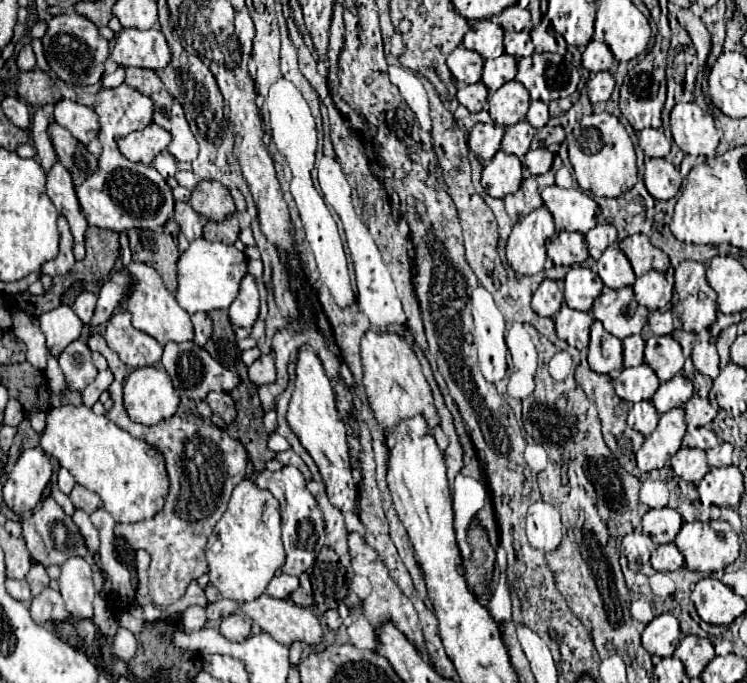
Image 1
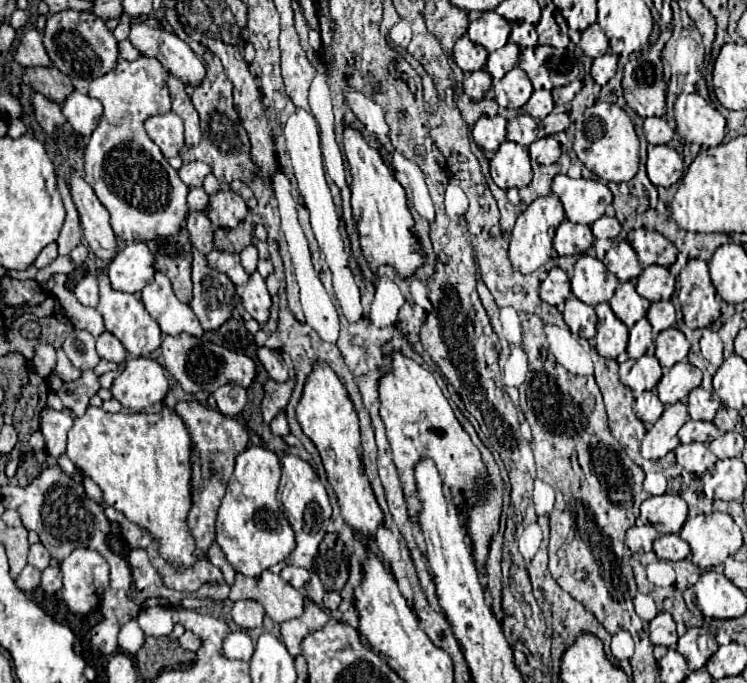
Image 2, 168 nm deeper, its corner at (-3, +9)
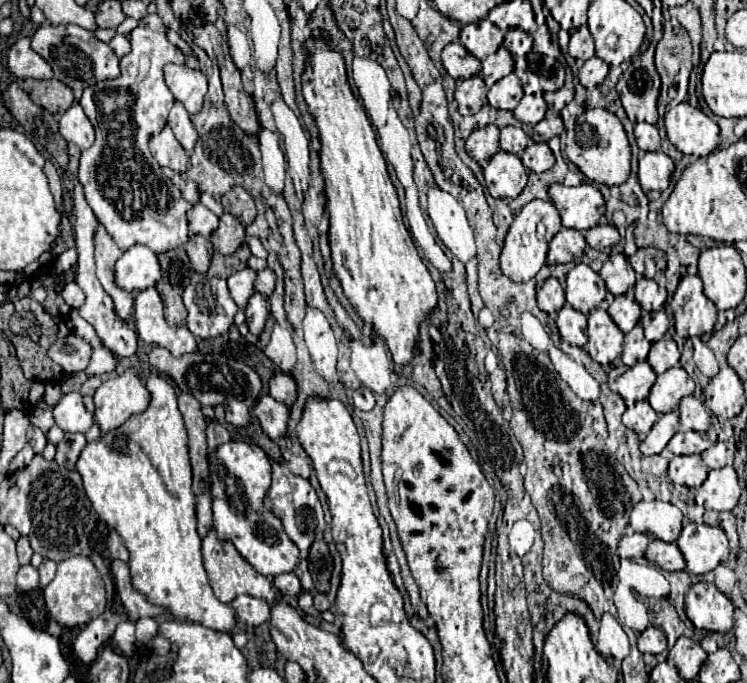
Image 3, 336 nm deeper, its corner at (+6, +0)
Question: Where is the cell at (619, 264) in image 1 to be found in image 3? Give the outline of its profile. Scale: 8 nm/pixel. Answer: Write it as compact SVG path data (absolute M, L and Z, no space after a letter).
M611 255L603 263L599 275L605 281L609 293L613 295L623 295L635 285L635 271L631 271L625 255Z

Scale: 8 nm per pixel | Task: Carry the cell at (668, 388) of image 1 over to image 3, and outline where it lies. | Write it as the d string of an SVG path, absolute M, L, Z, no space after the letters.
M673 367L663 375L657 375L657 381L649 393L649 403L655 413L669 413L679 409L679 401L691 395L695 381L685 373L683 367Z

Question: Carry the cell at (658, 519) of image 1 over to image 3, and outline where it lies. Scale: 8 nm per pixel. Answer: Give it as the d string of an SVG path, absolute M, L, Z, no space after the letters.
M639 501L631 511L629 525L637 533L651 535L661 541L677 541L681 533L683 513L663 501Z

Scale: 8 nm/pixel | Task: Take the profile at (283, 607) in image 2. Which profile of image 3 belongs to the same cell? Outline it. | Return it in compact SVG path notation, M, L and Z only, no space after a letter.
M211 529L209 535L203 539L203 561L205 561L205 569L211 581L211 587L215 591L215 597L221 603L231 603L237 595L251 595L257 599L263 599L267 603L275 603L277 601L277 591L273 591L273 583L259 575L237 551L231 543L219 543L219 539L215 537L215 531Z

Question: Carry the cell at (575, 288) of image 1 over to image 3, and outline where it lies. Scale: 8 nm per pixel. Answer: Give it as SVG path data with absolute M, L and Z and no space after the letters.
M579 263L567 273L565 295L567 295L567 303L573 309L589 315L593 309L601 307L601 303L605 301L607 289L603 279L589 265Z

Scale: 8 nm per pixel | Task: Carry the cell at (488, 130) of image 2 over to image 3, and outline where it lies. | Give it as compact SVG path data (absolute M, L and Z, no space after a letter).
M487 125L487 127L475 129L469 135L465 149L481 167L485 167L489 163L489 159L499 151L499 129L497 129L497 125Z

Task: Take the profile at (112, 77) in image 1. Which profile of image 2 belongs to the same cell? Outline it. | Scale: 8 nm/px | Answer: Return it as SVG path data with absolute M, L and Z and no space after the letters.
M128 38L118 42L118 48L120 48L120 58L124 60L136 60L140 56L140 52L132 46L132 42L128 42Z

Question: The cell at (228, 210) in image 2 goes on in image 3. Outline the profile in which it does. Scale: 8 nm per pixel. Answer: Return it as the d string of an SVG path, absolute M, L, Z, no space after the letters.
M223 213L219 217L219 227L211 233L211 243L213 247L223 253L223 255L229 255L231 251L235 251L245 239L245 227L243 223L231 215L231 213Z

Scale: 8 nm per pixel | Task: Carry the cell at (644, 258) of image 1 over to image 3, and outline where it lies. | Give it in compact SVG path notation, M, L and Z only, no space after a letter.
M641 247L635 255L629 257L629 263L635 269L635 273L643 277L655 277L659 271L665 269L665 261L665 253L655 247Z

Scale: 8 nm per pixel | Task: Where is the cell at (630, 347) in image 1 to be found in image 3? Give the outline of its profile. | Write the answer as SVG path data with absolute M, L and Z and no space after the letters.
M637 323L627 335L625 335L625 341L623 341L623 363L627 367L639 363L639 361L645 361L647 359L647 353L649 353L649 341L643 337L643 327L641 323Z

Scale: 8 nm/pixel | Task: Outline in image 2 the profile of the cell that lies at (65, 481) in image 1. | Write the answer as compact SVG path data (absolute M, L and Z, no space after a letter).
M46 408L40 414L40 432L46 440L46 450L52 456L60 456L66 452L66 434L72 428L74 418L68 412L58 412L52 408Z

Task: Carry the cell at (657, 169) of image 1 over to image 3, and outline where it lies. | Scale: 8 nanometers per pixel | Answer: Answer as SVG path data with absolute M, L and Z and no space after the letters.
M663 151L643 153L638 160L638 179L643 191L665 191L671 181L673 161Z

